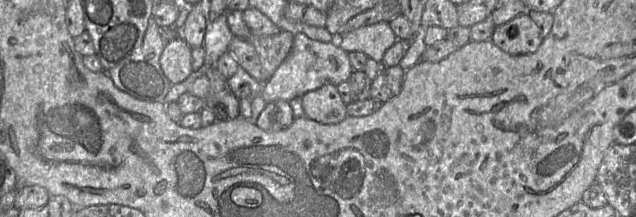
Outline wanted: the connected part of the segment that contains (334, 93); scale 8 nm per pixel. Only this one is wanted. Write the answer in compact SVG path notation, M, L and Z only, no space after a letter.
M326 84L302 96L305 116L322 124L343 121L348 116L346 106L337 87L332 84Z

